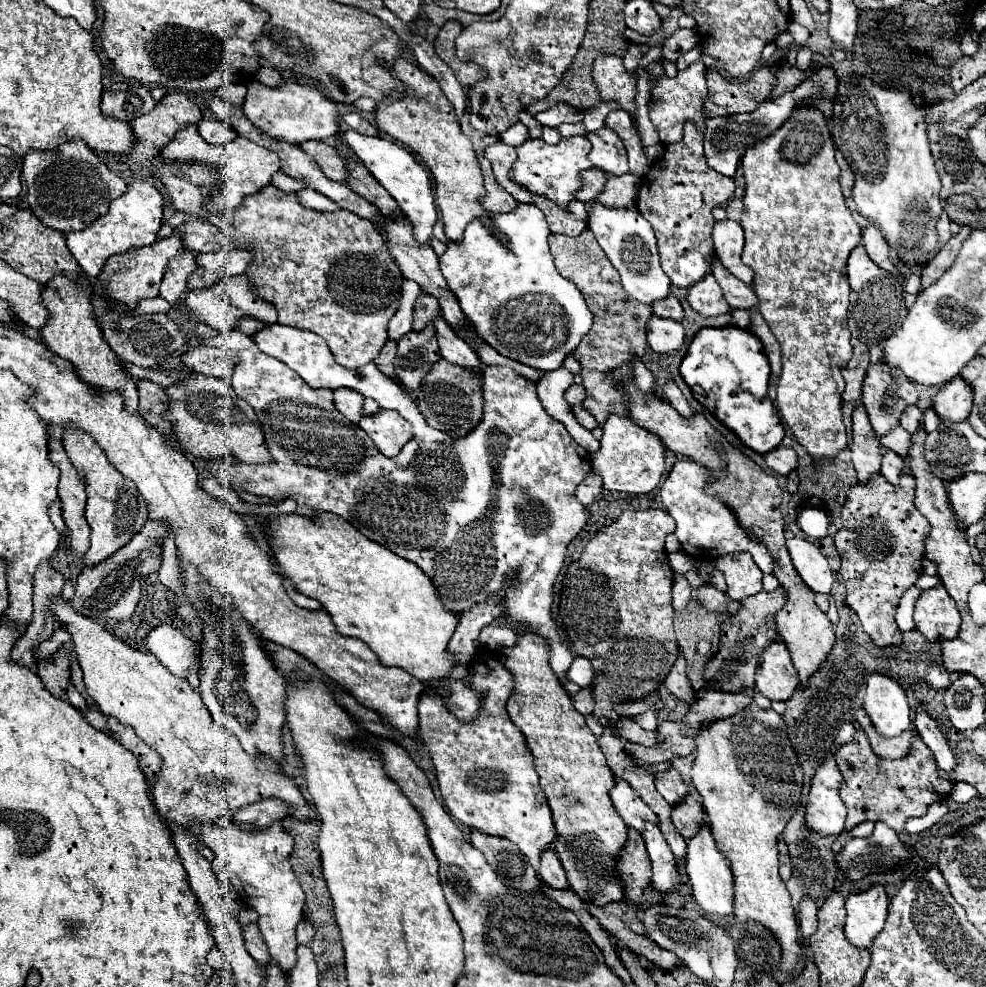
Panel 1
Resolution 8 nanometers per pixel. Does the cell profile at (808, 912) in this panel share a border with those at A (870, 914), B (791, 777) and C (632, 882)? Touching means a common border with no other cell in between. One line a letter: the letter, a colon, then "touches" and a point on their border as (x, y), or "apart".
A: apart
B: touches (798, 924)
C: apart

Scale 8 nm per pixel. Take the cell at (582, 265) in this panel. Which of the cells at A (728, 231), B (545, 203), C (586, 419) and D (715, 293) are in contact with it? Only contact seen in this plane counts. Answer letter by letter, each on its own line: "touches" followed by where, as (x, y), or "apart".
A: apart
B: touches (568, 235)
C: touches (590, 413)
D: apart

